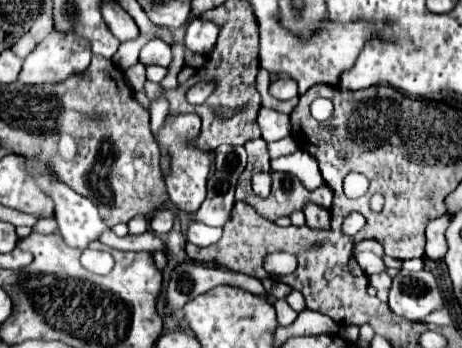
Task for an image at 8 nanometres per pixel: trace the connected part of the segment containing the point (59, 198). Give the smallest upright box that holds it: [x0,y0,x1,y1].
[27,167,109,249]

